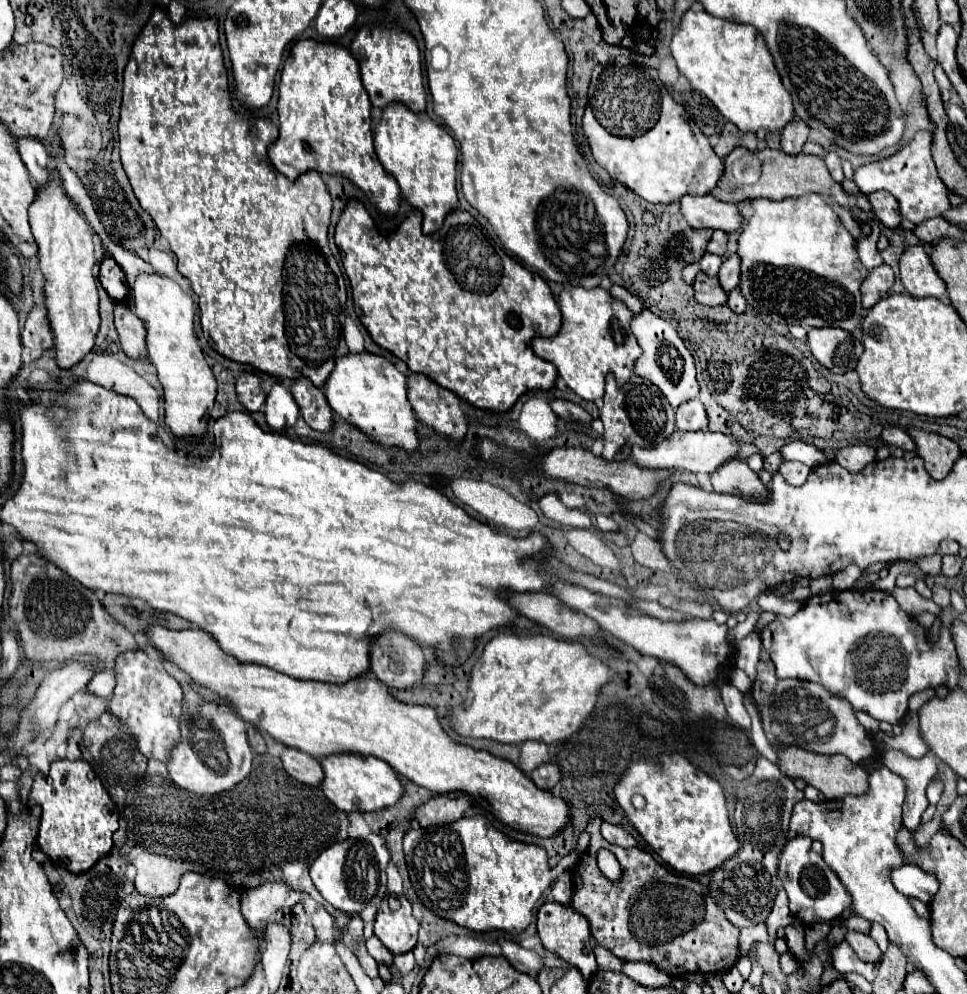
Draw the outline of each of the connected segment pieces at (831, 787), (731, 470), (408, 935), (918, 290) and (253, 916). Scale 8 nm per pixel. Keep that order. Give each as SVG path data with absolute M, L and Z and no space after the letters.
M780 748L780 770L786 776L802 776L810 786L818 788L826 798L844 798L844 796L862 796L868 792L868 770L846 760L846 756L820 756L802 748Z
M730 460L730 464L718 468L718 472L712 474L712 486L716 492L726 492L742 498L766 500L768 496L768 488L744 460Z
M398 896L398 900L400 900L400 908L392 912L388 908L388 900L384 898L378 908L376 924L374 924L376 938L392 954L410 952L416 946L416 936L420 928L418 920L412 914L412 904L404 896Z
M908 246L904 250L900 258L900 280L904 288L918 298L942 296L946 292L944 280L938 276L922 246Z
M268 880L256 888L246 888L240 896L240 910L252 932L264 932L276 910L304 902L306 894L290 888L282 880Z

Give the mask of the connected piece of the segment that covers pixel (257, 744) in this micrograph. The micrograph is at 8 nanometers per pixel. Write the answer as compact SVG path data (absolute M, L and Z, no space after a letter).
M248 726L248 742L254 748L254 752L258 752L258 754L266 752L266 742L264 742L262 734L256 730L256 726Z

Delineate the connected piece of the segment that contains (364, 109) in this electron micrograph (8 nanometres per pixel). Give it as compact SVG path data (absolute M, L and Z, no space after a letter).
M300 40L292 46L290 56L282 68L280 80L280 98L278 98L278 116L280 116L280 136L270 148L272 164L288 178L296 180L304 172L320 172L320 174L336 174L350 180L358 186L368 200L376 206L384 216L394 216L400 206L400 188L394 178L386 174L382 164L374 152L372 140L372 120L370 120L370 100L368 92L360 80L360 68L356 58L342 46L336 44L320 44L314 40Z

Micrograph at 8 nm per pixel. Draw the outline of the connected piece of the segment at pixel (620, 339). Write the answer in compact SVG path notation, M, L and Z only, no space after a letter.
M566 288L560 294L560 310L564 314L562 330L554 338L534 338L534 352L542 360L552 362L568 388L588 402L604 396L604 378L608 372L616 376L618 386L624 386L642 354L642 348L630 330L634 312L628 310L622 300L612 298L604 288Z

